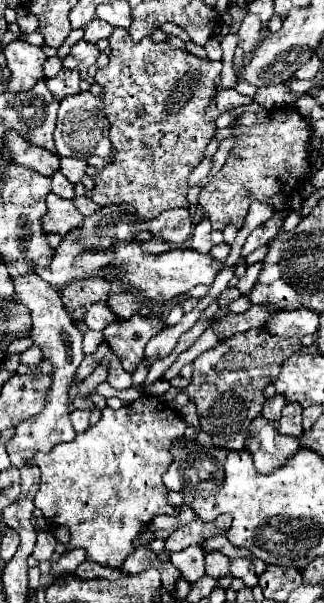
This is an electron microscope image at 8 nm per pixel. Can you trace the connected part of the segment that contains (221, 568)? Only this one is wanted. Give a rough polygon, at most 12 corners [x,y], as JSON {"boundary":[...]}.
{"boundary":[[206,553],[206,575],[228,575],[230,559],[222,553]]}

